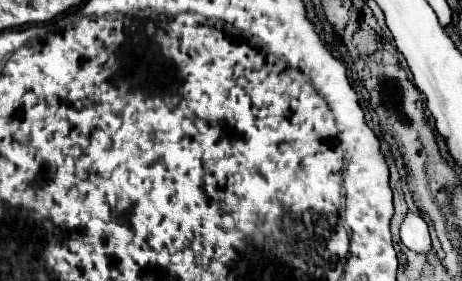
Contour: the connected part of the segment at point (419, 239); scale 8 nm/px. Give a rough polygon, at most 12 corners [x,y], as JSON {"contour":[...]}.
{"contour":[[409,213],[401,241],[415,253],[431,253],[429,227],[421,215]]}

